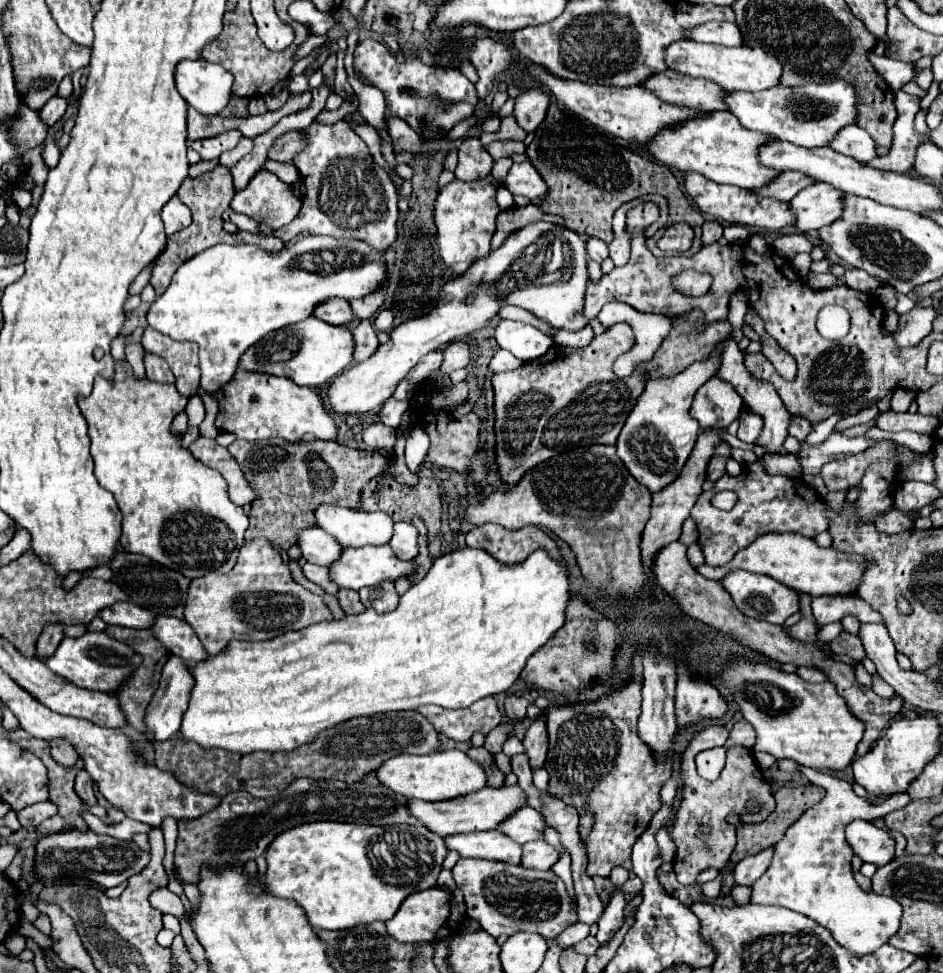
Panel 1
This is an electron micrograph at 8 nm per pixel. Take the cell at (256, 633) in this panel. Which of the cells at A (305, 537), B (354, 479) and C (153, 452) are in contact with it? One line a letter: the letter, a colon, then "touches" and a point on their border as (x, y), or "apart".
A: apart
B: touches (264, 539)
C: touches (218, 572)

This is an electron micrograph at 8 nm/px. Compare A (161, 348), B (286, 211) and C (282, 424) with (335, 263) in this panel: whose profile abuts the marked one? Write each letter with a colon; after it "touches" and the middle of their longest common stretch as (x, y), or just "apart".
A: touches (182, 341)
B: apart
C: touches (225, 382)

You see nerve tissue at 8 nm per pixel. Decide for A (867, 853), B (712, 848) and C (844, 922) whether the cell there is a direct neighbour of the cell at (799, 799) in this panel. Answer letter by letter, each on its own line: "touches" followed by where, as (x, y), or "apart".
A: apart
B: touches (773, 809)
C: touches (804, 810)

